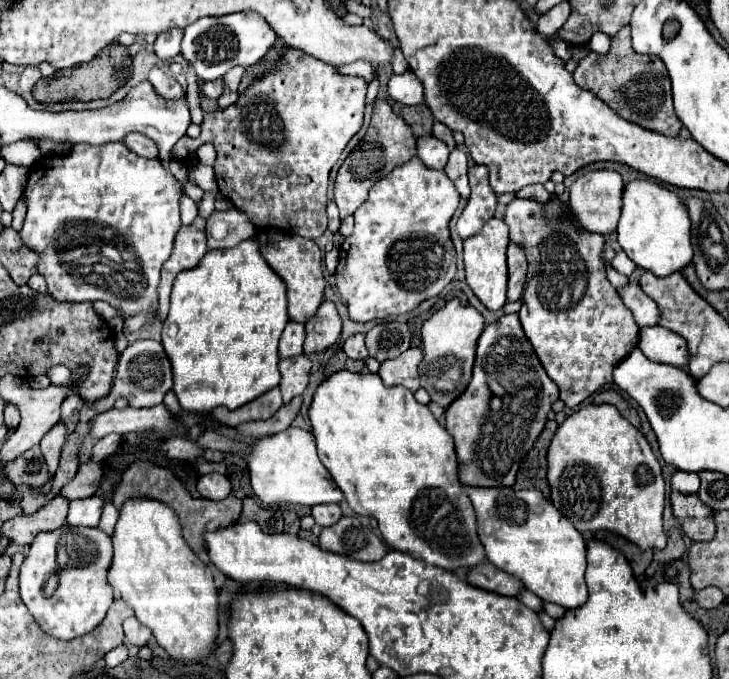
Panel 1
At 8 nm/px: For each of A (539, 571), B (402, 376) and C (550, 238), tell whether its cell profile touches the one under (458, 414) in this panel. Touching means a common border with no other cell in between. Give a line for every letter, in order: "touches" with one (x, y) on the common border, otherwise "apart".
A: touches (486, 486)
B: apart
C: touches (538, 358)

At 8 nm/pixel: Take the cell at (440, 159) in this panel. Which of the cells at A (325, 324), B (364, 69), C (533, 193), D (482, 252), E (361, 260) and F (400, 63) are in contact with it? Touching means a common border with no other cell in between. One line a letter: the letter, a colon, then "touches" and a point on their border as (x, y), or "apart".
A: apart
B: apart
C: apart
D: apart
E: touches (428, 166)
F: apart

